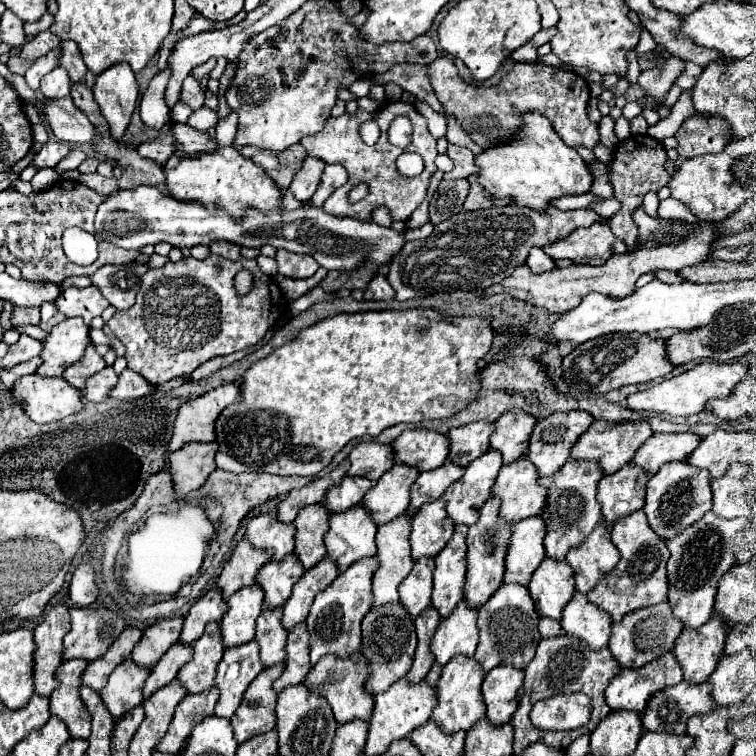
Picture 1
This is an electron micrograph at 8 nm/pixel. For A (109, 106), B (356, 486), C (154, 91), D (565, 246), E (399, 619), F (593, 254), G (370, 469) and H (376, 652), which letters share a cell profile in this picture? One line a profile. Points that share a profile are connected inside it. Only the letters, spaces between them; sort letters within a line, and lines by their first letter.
A
B
C
D F
E H
G

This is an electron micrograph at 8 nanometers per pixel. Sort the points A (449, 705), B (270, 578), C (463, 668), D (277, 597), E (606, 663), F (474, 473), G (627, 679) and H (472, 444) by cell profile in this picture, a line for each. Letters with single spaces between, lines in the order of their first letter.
A C
B D
E
F
G
H

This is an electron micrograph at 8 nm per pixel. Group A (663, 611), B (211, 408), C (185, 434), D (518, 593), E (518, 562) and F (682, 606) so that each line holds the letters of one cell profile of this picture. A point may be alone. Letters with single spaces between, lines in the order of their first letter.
A
B C
D
E
F

